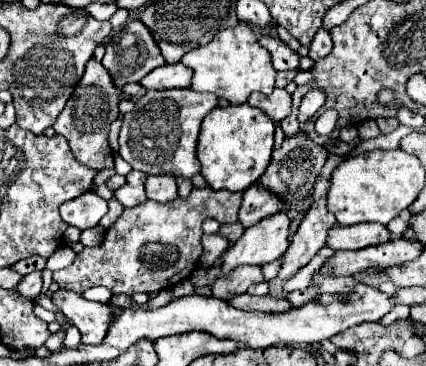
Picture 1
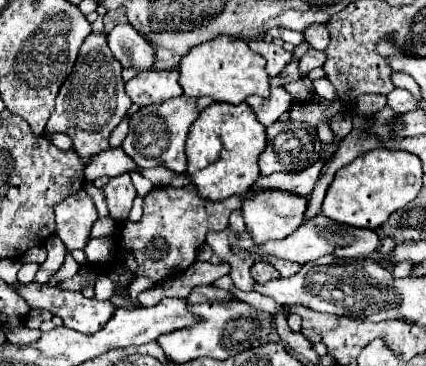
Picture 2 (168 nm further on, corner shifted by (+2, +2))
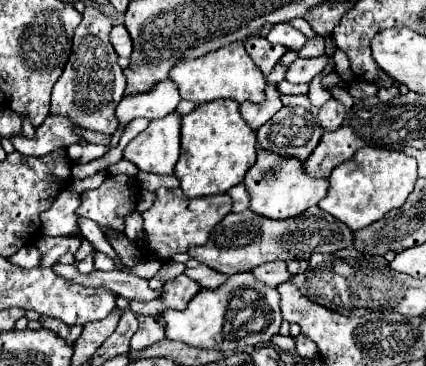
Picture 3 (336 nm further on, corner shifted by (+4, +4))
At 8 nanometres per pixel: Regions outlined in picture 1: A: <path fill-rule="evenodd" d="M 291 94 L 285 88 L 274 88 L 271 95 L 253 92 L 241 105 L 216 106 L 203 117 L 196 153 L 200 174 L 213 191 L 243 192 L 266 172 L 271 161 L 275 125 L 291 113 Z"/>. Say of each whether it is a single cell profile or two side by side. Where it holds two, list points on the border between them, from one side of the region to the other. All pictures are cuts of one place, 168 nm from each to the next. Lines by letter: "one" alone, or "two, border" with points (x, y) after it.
A: two, border (246, 102), (259, 108), (275, 124)

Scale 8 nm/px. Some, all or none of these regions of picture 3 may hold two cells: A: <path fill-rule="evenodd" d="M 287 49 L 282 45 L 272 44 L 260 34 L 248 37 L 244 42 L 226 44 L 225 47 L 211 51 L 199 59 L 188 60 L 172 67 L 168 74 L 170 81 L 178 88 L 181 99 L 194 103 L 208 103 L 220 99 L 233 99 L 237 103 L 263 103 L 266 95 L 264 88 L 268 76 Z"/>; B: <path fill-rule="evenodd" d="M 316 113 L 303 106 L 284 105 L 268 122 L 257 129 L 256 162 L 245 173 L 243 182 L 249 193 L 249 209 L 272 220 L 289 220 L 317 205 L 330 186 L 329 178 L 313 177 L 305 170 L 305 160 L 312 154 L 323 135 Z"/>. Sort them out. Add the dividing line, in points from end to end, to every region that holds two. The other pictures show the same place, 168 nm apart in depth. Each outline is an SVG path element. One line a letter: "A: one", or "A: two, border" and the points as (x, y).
A: two, border (243, 42), (242, 44), (247, 54), (264, 76)
B: two, border (258, 148), (266, 148), (281, 155), (295, 156), (304, 160)

